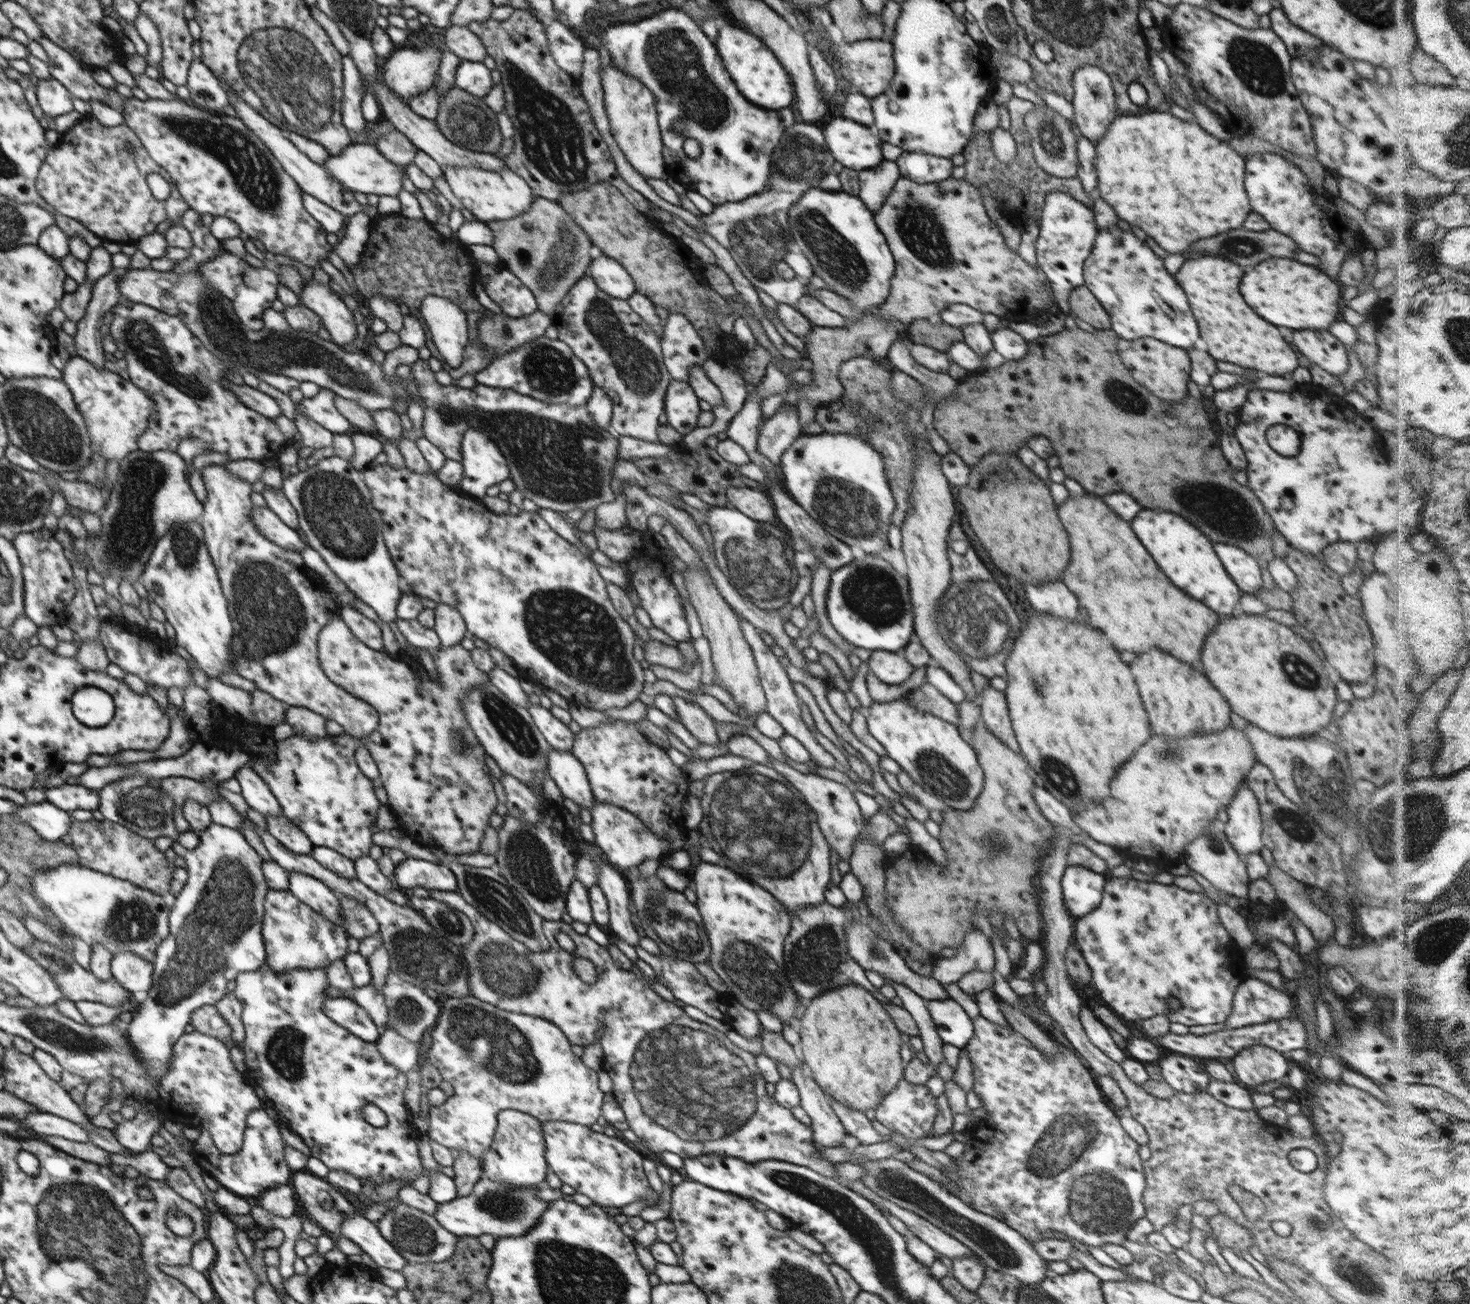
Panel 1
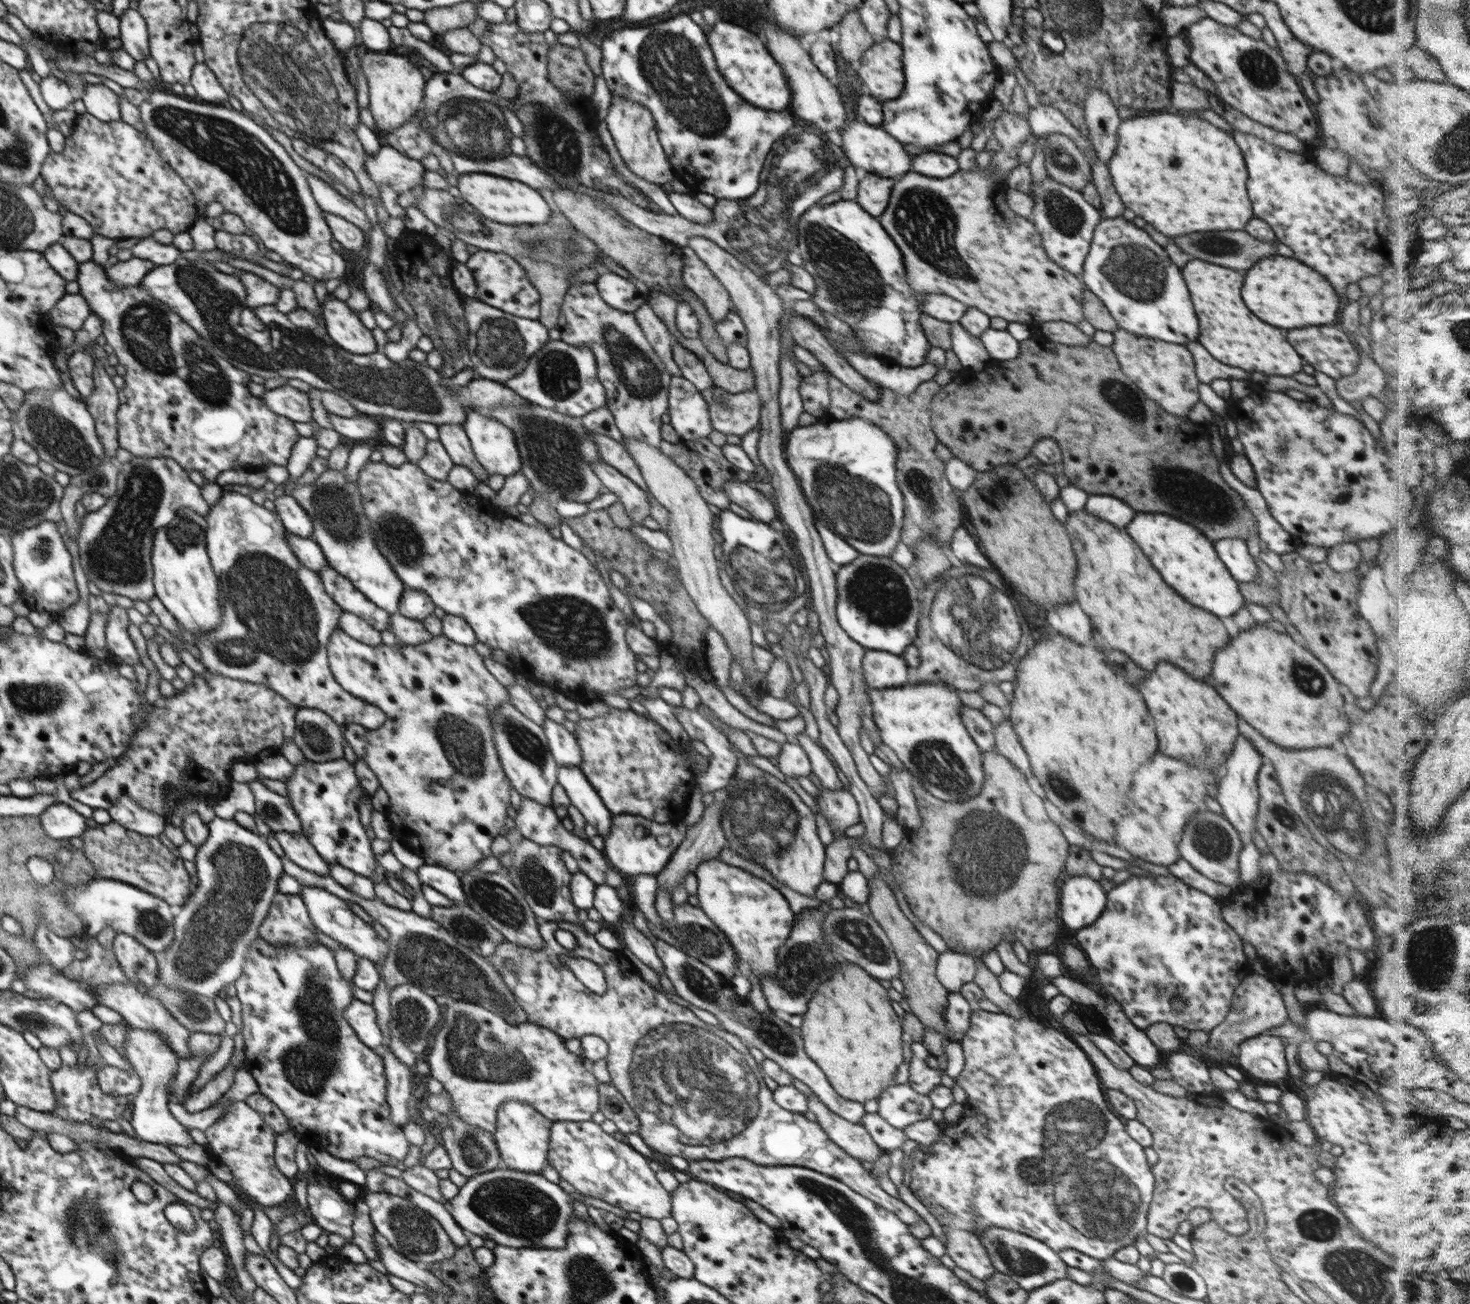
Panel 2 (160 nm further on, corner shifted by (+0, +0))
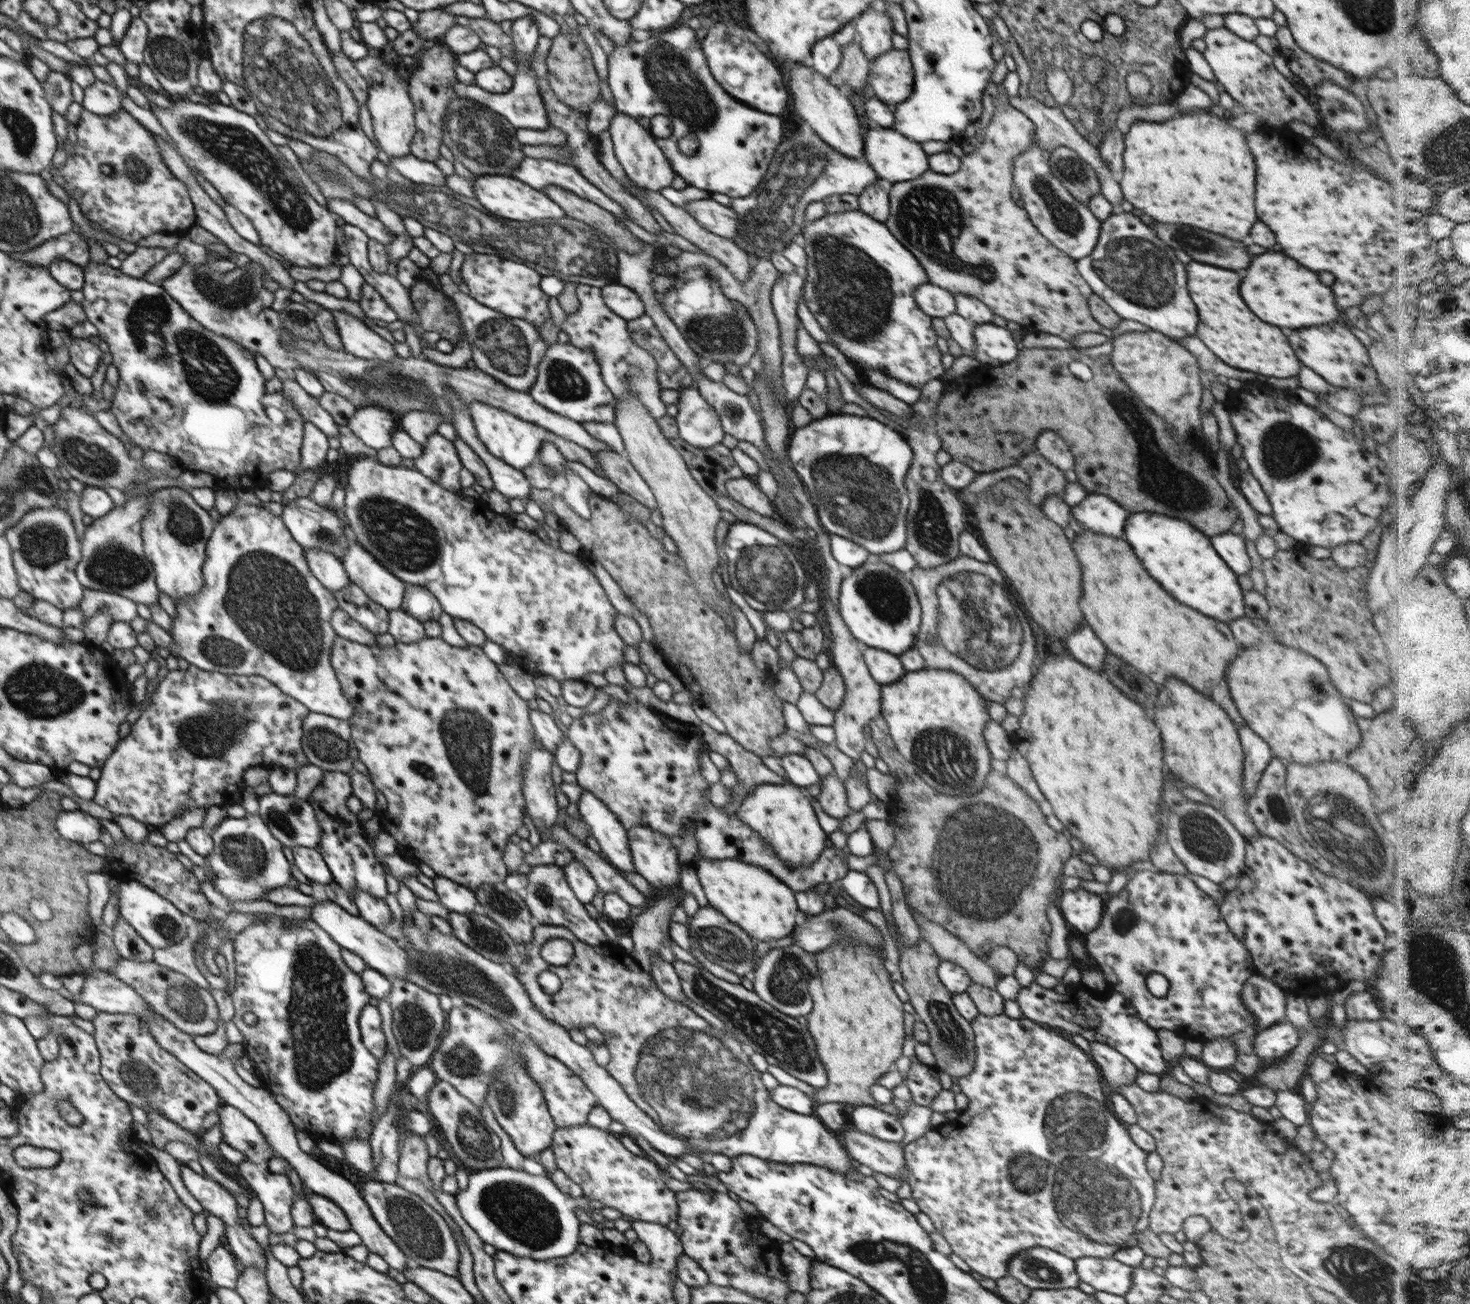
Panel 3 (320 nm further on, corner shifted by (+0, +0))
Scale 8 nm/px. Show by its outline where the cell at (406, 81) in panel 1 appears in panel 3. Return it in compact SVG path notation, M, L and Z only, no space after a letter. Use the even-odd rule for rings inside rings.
M372 52L362 60L354 62L358 73L368 83L368 101L367 106L372 116L372 126L374 127L374 136L378 142L379 148L384 150L389 157L408 156L411 154L411 143L415 128L415 107L410 99L409 82L404 82L402 76L394 66L383 62L378 52Z

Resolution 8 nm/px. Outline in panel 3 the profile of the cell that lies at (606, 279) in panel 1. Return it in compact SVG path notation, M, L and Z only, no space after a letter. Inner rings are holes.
M618 283L600 284L600 286L602 298L606 306L614 311L614 314L625 318L627 321L645 314L645 305L635 289Z

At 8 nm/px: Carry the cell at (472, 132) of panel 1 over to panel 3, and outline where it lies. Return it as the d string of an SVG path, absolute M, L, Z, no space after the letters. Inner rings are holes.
M456 97L446 106L444 120L442 121L442 142L470 172L476 177L481 175L511 176L513 170L525 159L522 144L516 138L516 129L500 114L485 105L477 104L470 99Z

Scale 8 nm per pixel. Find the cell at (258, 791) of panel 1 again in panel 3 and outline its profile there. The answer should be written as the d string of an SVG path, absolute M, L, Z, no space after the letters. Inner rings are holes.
M272 792L259 797L258 816L284 846L316 849L321 841L322 829L312 809L307 799Z

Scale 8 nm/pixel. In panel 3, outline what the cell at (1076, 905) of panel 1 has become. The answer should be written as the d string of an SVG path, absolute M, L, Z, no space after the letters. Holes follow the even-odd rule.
M1086 889L1062 892L1059 907L1068 926L1084 934L1096 930L1105 909L1100 895Z

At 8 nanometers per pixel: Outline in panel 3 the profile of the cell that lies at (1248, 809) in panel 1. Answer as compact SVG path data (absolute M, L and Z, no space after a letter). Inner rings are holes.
M1248 725L1237 726L1237 731L1245 754L1243 789L1247 798L1250 798L1274 756L1268 743L1264 742Z

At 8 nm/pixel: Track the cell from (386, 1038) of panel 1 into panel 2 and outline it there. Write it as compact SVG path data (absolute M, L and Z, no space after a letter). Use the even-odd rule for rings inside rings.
M390 1048L381 1049L379 1053L388 1080L386 1101L388 1101L389 1106L389 1119L394 1126L403 1127L413 1120L408 1113L408 1100L410 1100L414 1092L413 1078L416 1072L414 1068L402 1065L402 1062L394 1056Z

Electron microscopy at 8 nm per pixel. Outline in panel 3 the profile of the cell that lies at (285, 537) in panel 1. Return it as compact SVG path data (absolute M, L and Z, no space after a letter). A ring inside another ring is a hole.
M308 549L308 551L304 550L304 558L312 575L330 593L336 593L336 590L342 590L350 585L351 581L344 566L340 564L340 559L334 557L334 554L320 549Z

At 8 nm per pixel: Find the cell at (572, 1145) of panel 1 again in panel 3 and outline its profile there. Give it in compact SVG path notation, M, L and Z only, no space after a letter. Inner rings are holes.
M590 1124L557 1128L552 1145L557 1168L566 1173L588 1199L615 1208L632 1220L666 1226L678 1220L675 1192L662 1181L662 1169L647 1156L635 1156L620 1142L620 1136Z

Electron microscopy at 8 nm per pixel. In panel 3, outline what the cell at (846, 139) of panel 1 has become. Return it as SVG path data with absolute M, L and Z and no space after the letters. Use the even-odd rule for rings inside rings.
M873 126L868 130L862 140L864 140L863 160L868 161L868 164L876 170L875 174L887 186L897 182L914 180L928 170L929 156L926 156L926 152L922 150L922 146L918 142L912 142L906 136L898 134L896 130Z

